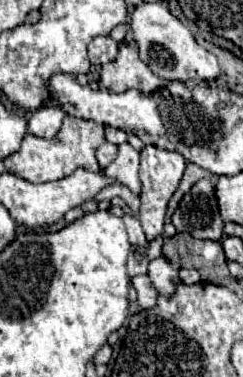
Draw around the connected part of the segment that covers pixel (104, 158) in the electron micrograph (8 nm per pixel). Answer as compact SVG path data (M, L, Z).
M103 143L99 149L97 149L97 161L99 165L105 169L113 159L117 157L117 145L113 143Z

